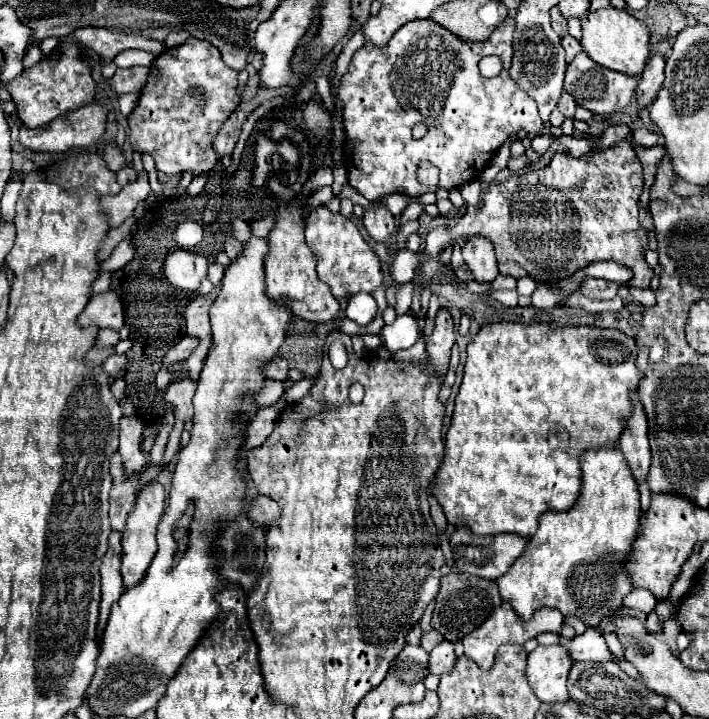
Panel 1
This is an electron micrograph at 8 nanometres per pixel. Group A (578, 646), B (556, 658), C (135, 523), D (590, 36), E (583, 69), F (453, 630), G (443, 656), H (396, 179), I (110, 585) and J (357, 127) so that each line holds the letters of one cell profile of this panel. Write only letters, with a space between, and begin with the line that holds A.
A
B
C
D
E
F
G
H J
I

